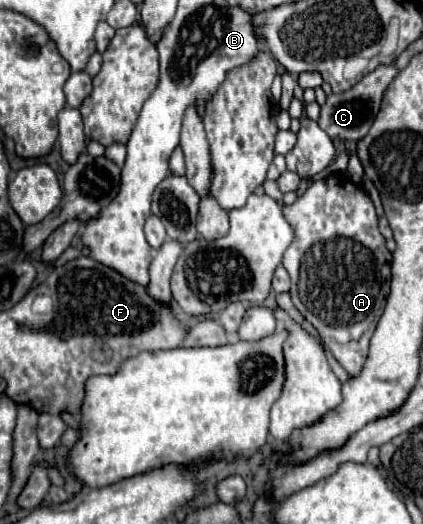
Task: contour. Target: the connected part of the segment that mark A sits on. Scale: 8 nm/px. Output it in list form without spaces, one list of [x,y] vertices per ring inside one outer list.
[[[330,175],[314,181],[296,203],[284,207],[284,217],[294,225],[296,239],[284,251],[284,267],[292,279],[292,303],[320,331],[324,343],[336,361],[354,377],[360,375],[370,351],[370,337],[376,331],[378,319],[390,295],[390,263],[392,253],[386,249],[386,239],[378,231],[378,217],[372,199],[346,177]]]

